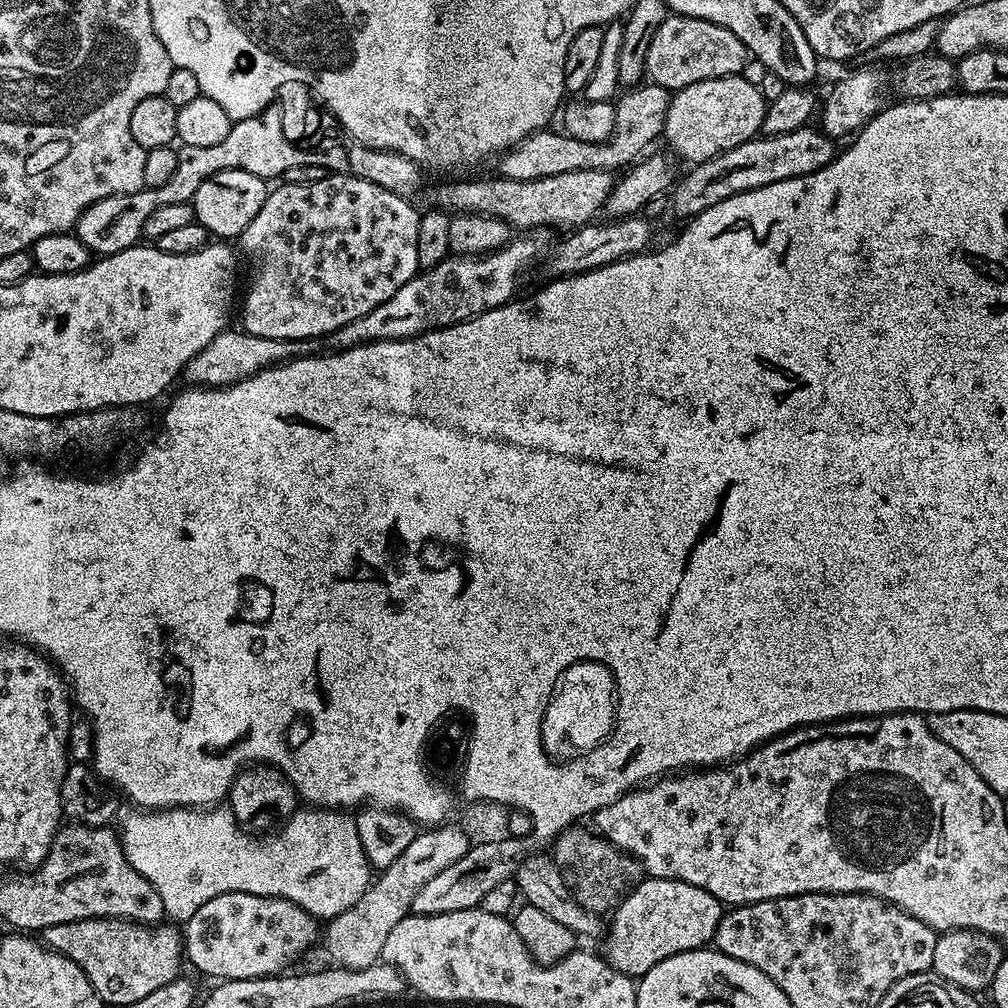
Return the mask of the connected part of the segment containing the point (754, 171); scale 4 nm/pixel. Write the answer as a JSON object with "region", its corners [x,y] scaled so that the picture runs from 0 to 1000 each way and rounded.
{"region":[[[799,125],[784,133],[771,135],[751,134],[749,139],[736,141],[708,157],[684,166],[684,171],[680,175],[678,172],[667,184],[662,195],[663,206],[675,220],[679,220],[728,192],[736,192],[765,183],[781,183],[784,177],[808,173],[829,158],[829,143],[830,140],[826,136],[820,135],[810,125]]]}

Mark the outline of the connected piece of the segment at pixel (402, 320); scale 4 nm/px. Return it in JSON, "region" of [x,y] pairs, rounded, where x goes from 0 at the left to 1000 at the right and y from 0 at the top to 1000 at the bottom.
{"region":[[[539,233],[513,234],[516,234],[513,238],[512,235],[505,237],[503,242],[481,254],[448,252],[443,258],[437,258],[435,264],[414,269],[407,280],[383,296],[379,304],[371,304],[367,312],[359,312],[359,315],[351,315],[351,319],[325,330],[323,340],[326,346],[354,345],[357,341],[370,341],[373,337],[402,337],[421,329],[457,321],[474,312],[482,312],[482,308],[504,301],[513,293],[516,273],[528,261],[529,265],[541,249],[540,238],[536,235]]]}

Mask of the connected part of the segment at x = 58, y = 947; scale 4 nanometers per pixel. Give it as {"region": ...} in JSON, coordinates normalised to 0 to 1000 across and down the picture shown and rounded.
{"region":[[[85,911],[45,921],[42,933],[52,943],[60,944],[78,958],[104,997],[125,998],[129,994],[137,994],[137,990],[145,990],[145,986],[158,982],[165,978],[165,974],[180,967],[183,930],[178,920],[170,919],[175,920],[167,915],[152,919],[134,917],[131,913]]]}

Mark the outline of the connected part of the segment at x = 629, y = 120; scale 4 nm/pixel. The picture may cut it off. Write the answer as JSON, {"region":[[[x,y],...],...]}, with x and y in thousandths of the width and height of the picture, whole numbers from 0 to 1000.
{"region":[[[636,81],[620,91],[623,92],[620,95],[618,92],[610,100],[609,127],[600,140],[577,141],[556,129],[537,129],[499,152],[493,160],[493,172],[500,177],[518,180],[550,177],[550,173],[565,173],[565,169],[601,169],[608,172],[611,167],[619,169],[630,163],[648,146],[646,143],[651,138],[654,140],[658,136],[667,91],[646,81]]]}

